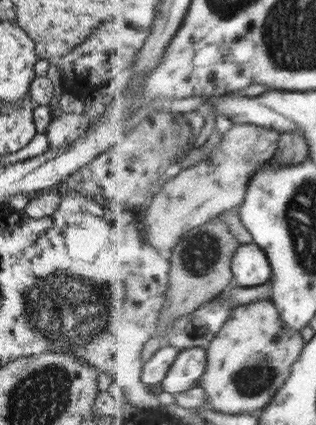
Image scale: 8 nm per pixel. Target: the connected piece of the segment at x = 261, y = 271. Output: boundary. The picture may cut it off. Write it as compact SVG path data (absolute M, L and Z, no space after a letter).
M254 241L240 245L232 259L234 284L258 286L271 281L273 268L268 254Z

